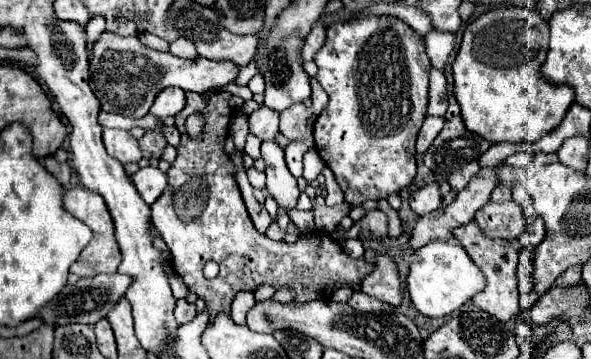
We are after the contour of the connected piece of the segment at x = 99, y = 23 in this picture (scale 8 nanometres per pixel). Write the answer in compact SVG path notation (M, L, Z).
M97 16L92 20L89 20L85 26L85 33L87 36L87 48L89 50L89 56L93 52L93 44L99 39L102 32L105 31L105 20L103 17Z

